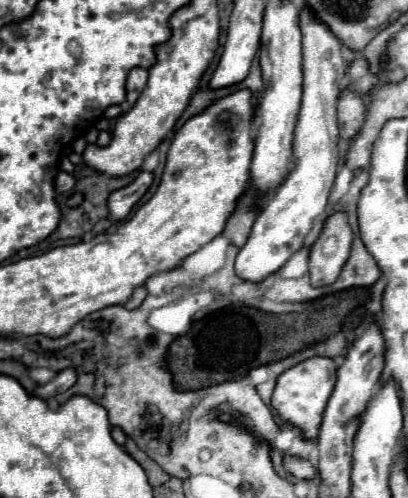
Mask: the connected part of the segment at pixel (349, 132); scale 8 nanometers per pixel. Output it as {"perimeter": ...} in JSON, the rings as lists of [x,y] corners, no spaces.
{"perimeter":[[[343,90],[337,102],[337,116],[339,116],[339,136],[345,140],[355,138],[365,122],[363,98],[351,90]]]}

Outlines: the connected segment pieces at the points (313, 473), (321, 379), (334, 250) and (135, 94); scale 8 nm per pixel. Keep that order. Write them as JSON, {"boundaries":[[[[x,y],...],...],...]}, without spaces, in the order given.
{"boundaries":[[[[285,458],[285,468],[295,478],[317,478],[317,466],[301,458]]],[[[313,356],[291,366],[277,378],[271,406],[279,412],[279,416],[285,422],[301,428],[307,438],[313,438],[317,436],[319,418],[323,416],[323,406],[327,406],[327,398],[331,396],[333,386],[335,386],[335,362],[327,356]]],[[[333,214],[325,220],[323,232],[311,246],[309,274],[313,286],[327,286],[337,280],[345,260],[349,258],[353,232],[345,214]]],[[[133,68],[127,78],[127,102],[135,104],[137,98],[141,96],[143,88],[147,86],[147,76],[149,72],[145,68]]]]}

